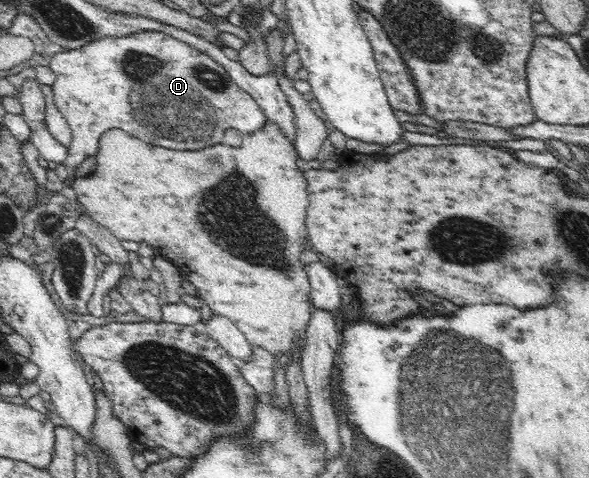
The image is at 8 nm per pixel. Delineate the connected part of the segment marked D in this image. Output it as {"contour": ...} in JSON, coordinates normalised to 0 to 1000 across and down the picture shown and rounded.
{"contour":[[[275,67],[177,75],[139,100],[93,113],[83,140],[95,155],[95,172],[88,176],[92,215],[122,270],[122,297],[107,339],[117,358],[149,326],[160,326],[170,285],[190,268],[214,274],[251,301],[314,314],[374,301],[389,268],[423,280],[453,255],[435,207],[377,136]]]}

